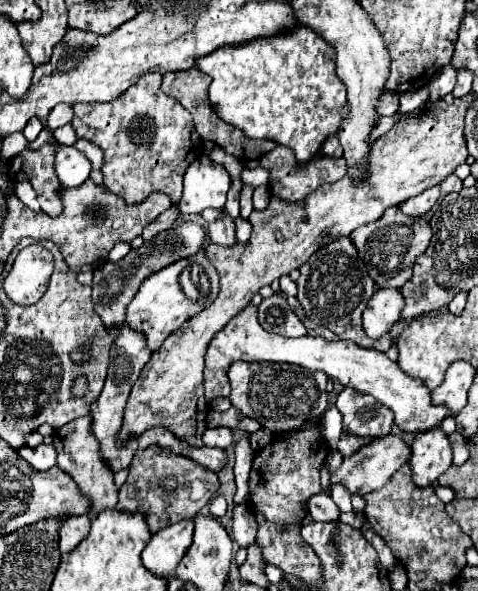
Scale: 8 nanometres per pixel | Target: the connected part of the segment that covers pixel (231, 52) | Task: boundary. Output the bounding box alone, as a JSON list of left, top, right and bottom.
[195,27,347,163]

